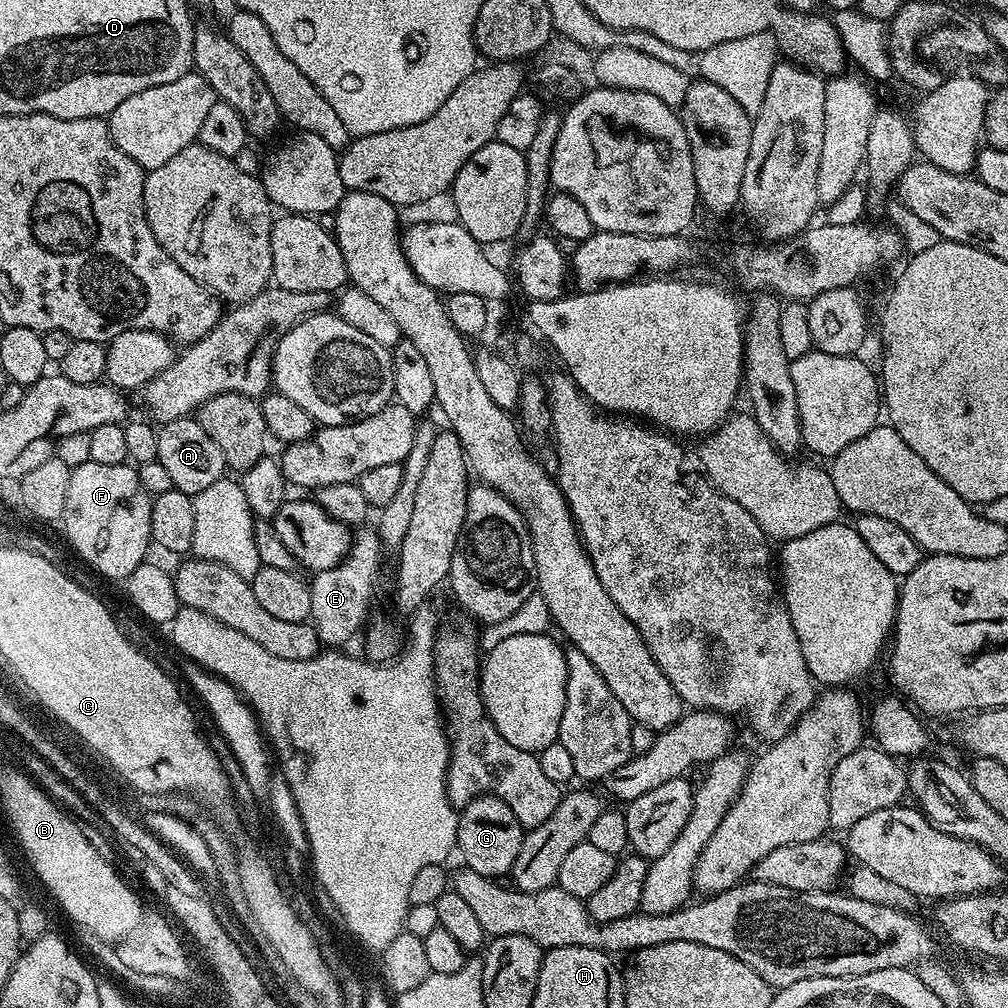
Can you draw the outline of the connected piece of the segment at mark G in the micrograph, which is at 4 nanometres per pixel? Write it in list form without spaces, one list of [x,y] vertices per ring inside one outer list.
[[[479,796],[459,809],[456,822],[456,848],[467,868],[483,876],[504,878],[511,873],[514,858],[522,850],[526,829],[514,818],[514,810],[497,796]]]

